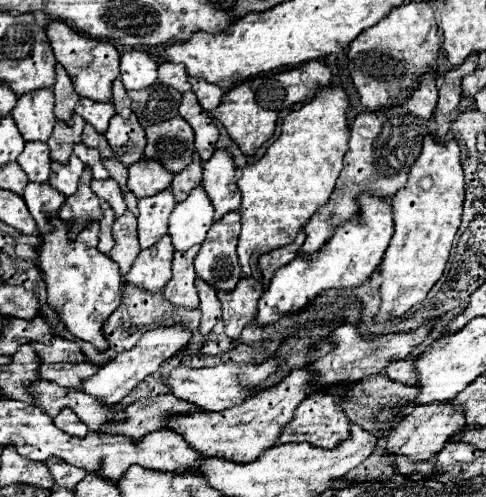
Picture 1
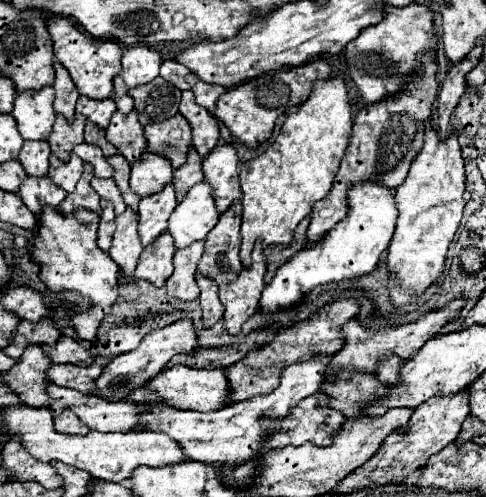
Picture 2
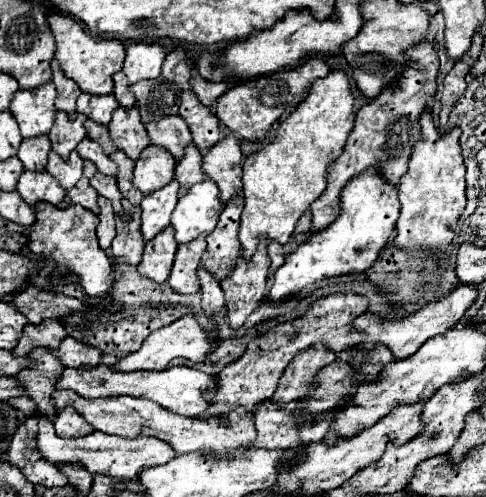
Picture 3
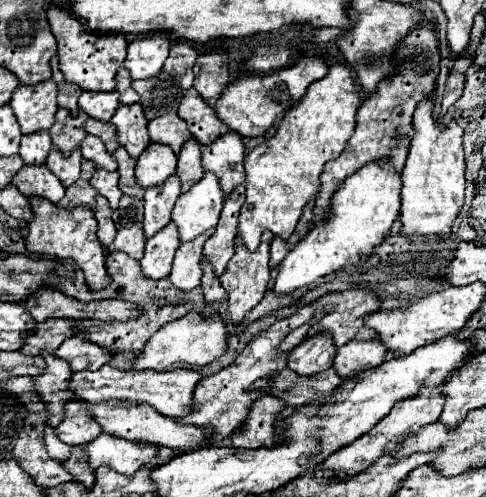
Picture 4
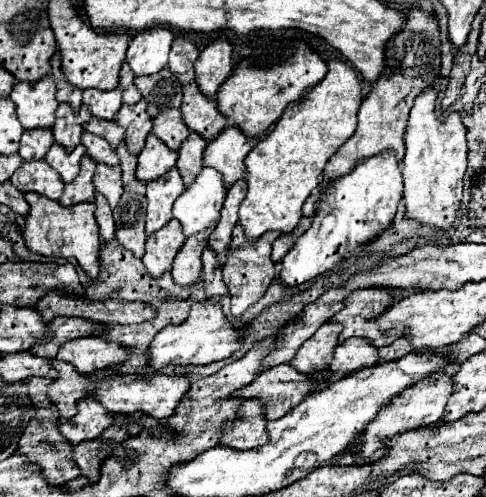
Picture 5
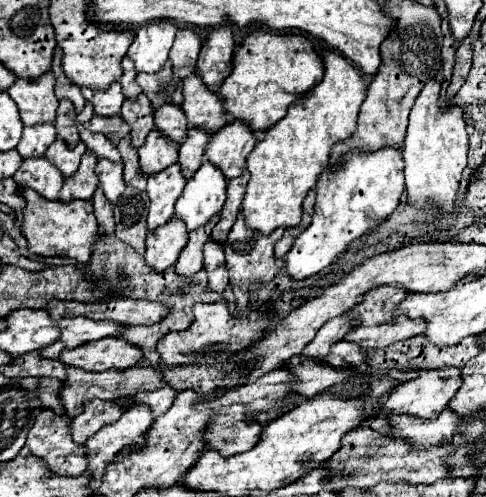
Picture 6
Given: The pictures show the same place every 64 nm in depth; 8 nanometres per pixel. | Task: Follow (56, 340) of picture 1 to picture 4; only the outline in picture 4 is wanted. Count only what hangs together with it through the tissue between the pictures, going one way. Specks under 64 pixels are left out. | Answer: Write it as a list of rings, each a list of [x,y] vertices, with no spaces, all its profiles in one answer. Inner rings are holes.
[[[78,336],[68,338],[66,342],[62,342],[62,346],[54,354],[58,358],[64,358],[74,372],[98,370],[100,366],[108,364],[110,358],[114,356],[114,352],[110,348],[98,346],[98,344],[90,342],[90,340],[78,338]]]

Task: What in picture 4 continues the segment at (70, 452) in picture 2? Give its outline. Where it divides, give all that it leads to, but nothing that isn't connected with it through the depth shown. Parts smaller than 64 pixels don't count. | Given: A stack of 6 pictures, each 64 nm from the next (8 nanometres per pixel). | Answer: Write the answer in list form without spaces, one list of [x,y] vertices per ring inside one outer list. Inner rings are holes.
[[[46,426],[46,434],[44,434],[44,440],[46,440],[46,448],[48,448],[48,454],[50,454],[52,458],[60,460],[60,462],[64,462],[64,460],[70,456],[72,448],[74,448],[74,446],[68,446],[68,444],[60,442],[52,426]],[[104,432],[90,444],[84,444],[82,448],[86,450],[92,468],[106,464],[126,476],[134,474],[142,464],[156,458],[156,448],[152,444],[140,446],[136,442],[112,434],[104,434]]]

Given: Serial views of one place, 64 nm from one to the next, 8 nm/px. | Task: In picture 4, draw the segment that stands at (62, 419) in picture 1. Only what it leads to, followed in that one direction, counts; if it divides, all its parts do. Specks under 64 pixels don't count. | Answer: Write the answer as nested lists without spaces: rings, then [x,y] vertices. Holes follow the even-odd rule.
[[[72,402],[66,408],[64,422],[56,428],[56,434],[64,444],[88,444],[102,432],[100,424],[92,418],[86,406]]]

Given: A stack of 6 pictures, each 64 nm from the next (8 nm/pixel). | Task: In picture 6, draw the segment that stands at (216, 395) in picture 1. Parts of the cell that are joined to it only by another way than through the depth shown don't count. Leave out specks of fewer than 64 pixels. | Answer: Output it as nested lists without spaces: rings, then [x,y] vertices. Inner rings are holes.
[[[160,388],[156,392],[140,392],[140,396],[136,396],[134,400],[118,400],[118,404],[128,408],[132,404],[144,402],[144,404],[148,404],[152,408],[152,414],[158,418],[164,412],[168,412],[168,408],[172,406],[172,400],[176,398],[176,394],[178,392],[172,392],[172,388]]]

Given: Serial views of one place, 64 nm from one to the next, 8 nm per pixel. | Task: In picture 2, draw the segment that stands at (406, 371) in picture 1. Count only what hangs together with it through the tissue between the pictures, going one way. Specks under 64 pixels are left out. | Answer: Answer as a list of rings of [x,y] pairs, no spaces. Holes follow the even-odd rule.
[[[388,356],[384,360],[378,362],[378,368],[374,372],[374,376],[382,382],[382,384],[394,384],[396,382],[396,376],[398,376],[398,368],[400,368],[400,358],[398,356]]]

